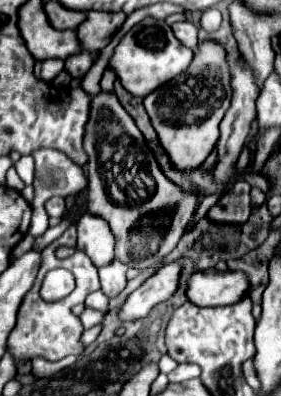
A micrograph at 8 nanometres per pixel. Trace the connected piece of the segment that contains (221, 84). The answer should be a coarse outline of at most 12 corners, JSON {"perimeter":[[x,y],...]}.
{"perimeter":[[223,47],[143,99],[177,171],[215,149],[231,99]]}

